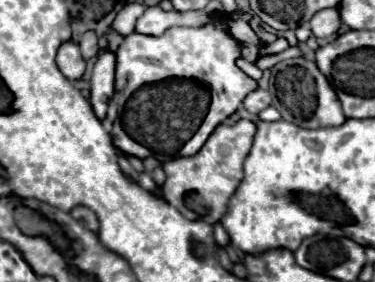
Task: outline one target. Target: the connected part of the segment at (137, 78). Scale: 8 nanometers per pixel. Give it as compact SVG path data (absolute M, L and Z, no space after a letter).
M210 19L210 23L194 29L194 27L172 27L160 37L148 37L142 33L126 35L124 43L116 51L116 101L120 107L130 99L130 95L144 83L156 83L166 77L186 77L198 79L200 83L210 87L212 103L210 111L204 117L200 129L194 133L190 141L180 149L182 157L196 155L206 139L214 133L218 125L222 125L244 101L244 97L258 89L258 81L250 79L238 65L236 59L242 57L240 43L228 33L228 27L220 19Z

